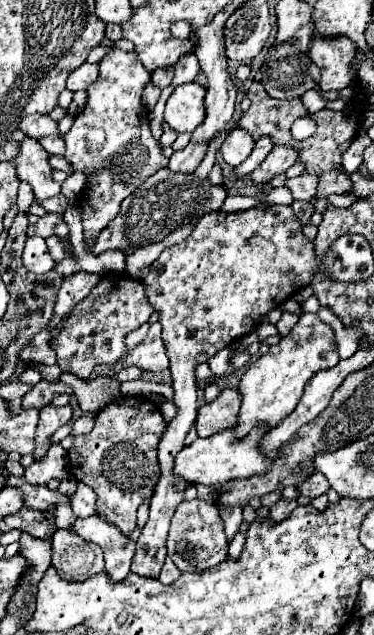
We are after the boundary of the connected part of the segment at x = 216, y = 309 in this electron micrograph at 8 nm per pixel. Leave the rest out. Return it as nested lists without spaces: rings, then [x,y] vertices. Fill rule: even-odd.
[[[290,206],[204,214],[186,240],[164,248],[152,264],[144,286],[150,304],[160,312],[162,338],[170,356],[176,416],[166,424],[166,432],[158,444],[162,478],[150,498],[150,518],[136,542],[136,554],[132,558],[134,574],[158,578],[166,558],[170,518],[174,508],[184,500],[188,482],[174,474],[174,456],[182,450],[184,438],[198,414],[196,364],[206,362],[220,348],[256,330],[260,316],[308,286],[314,272],[314,244],[304,238],[302,226]]]

